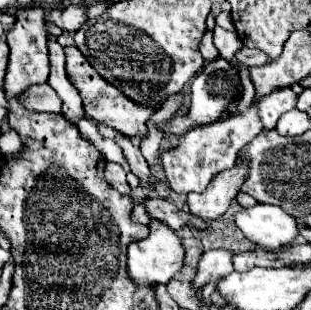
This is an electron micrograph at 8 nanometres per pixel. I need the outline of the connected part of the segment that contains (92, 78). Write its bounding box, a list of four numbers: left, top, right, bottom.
[65,45,159,141]

